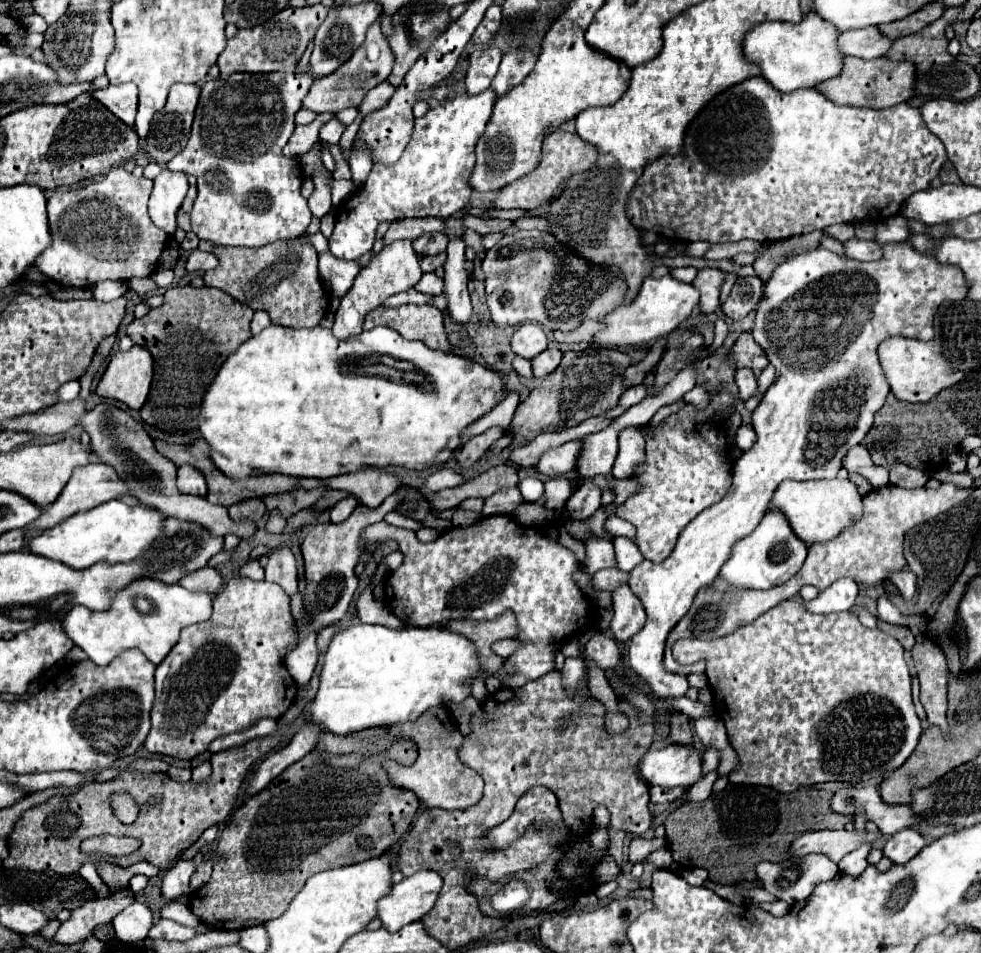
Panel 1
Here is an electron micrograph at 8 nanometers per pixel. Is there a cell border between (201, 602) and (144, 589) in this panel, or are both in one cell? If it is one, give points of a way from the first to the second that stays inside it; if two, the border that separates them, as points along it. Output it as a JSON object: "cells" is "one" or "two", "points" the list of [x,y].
{"cells":"one","points":[[172,596]]}

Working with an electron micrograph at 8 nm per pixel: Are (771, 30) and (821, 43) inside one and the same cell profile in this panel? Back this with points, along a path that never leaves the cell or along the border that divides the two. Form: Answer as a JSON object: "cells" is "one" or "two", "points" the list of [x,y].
{"cells":"one","points":[[809,39]]}

